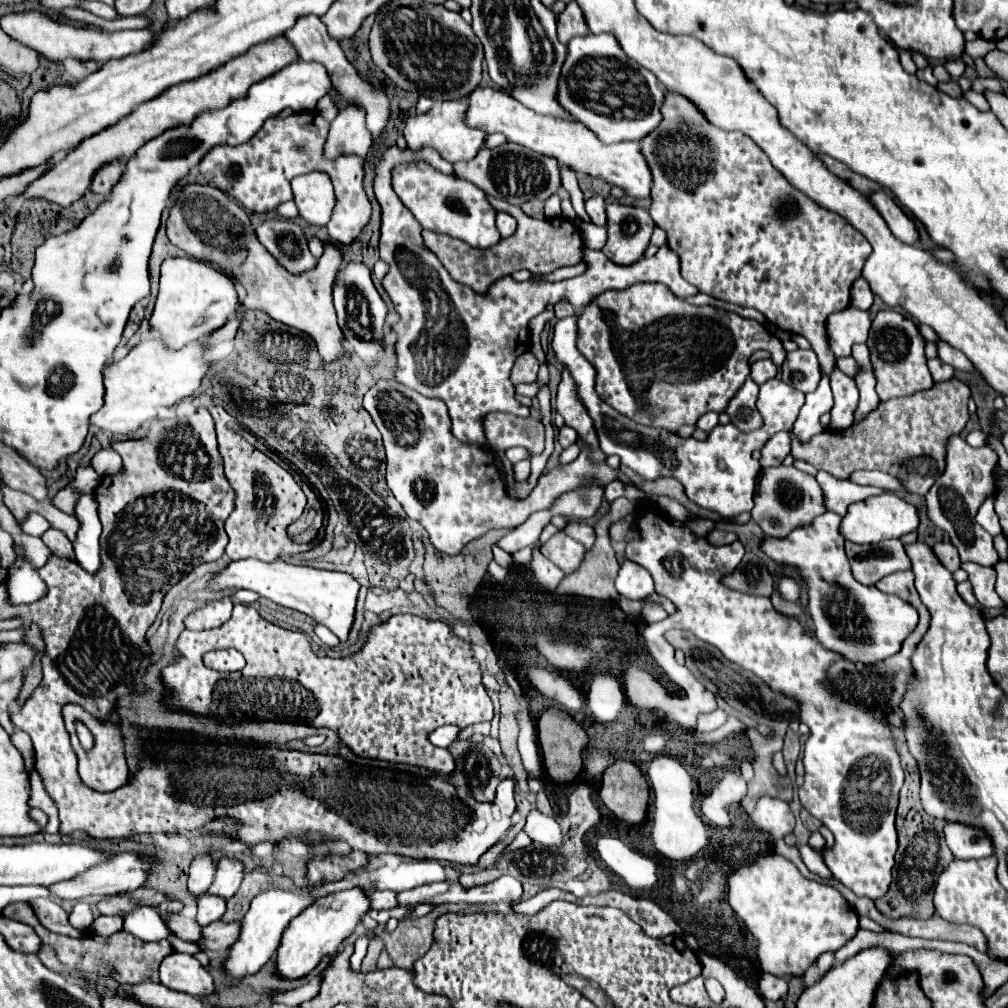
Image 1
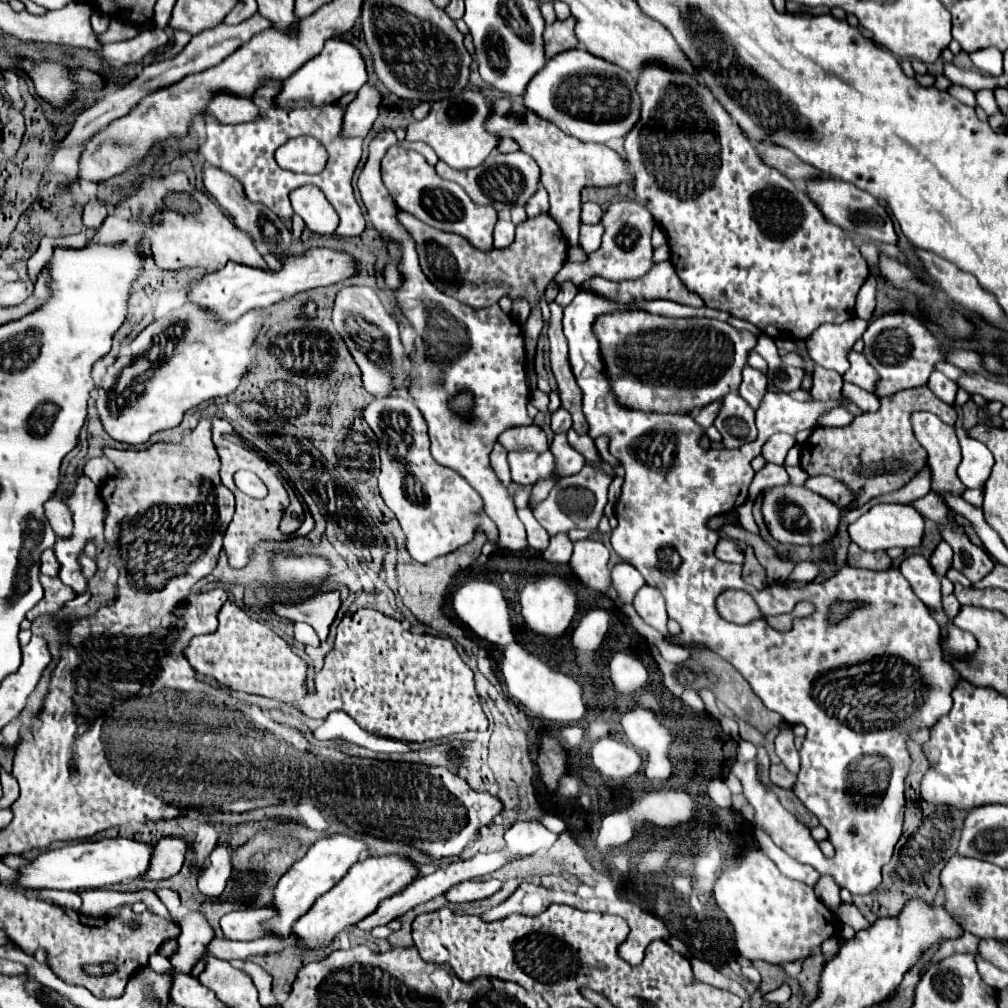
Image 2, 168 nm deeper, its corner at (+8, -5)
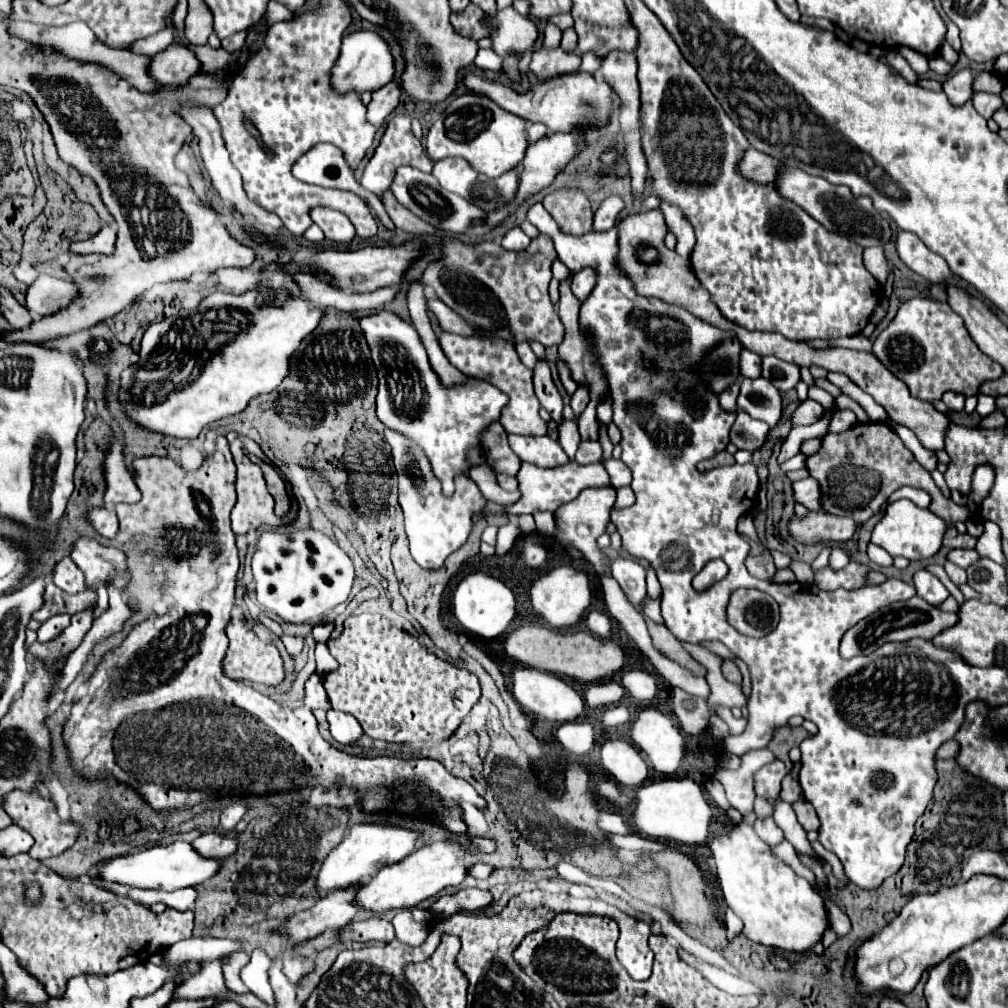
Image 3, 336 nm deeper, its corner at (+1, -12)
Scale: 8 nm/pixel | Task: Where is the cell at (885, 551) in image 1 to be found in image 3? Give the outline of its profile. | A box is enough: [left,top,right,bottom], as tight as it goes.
[868,544,892,568]

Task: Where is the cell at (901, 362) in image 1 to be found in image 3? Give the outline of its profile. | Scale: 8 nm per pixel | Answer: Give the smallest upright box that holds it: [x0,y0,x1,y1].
[872,298,1004,402]

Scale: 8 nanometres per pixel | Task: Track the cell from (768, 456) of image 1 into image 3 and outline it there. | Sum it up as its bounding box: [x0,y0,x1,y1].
[778,414,830,462]

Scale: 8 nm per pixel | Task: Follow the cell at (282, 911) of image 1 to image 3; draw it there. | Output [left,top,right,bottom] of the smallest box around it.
[316,824,418,894]

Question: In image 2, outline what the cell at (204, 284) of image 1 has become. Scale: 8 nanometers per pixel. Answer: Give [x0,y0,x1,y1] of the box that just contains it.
[189,249,361,321]

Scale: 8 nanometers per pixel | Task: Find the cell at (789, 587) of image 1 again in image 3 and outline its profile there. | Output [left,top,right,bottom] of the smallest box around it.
[828,548,850,570]

